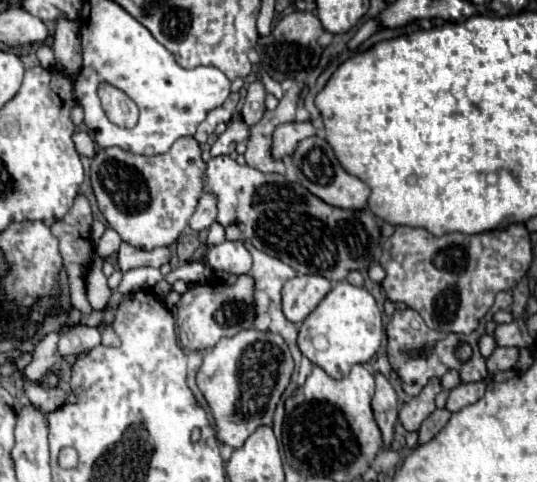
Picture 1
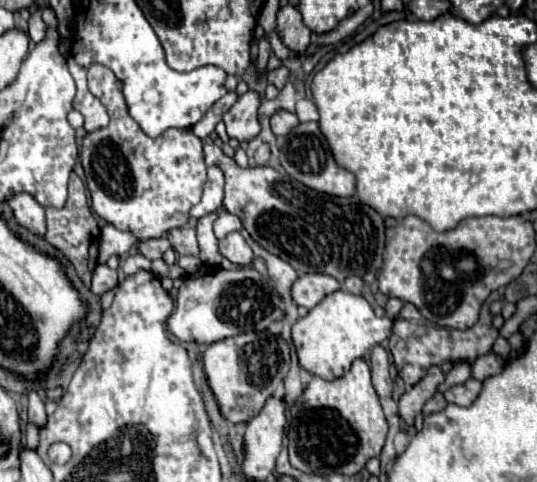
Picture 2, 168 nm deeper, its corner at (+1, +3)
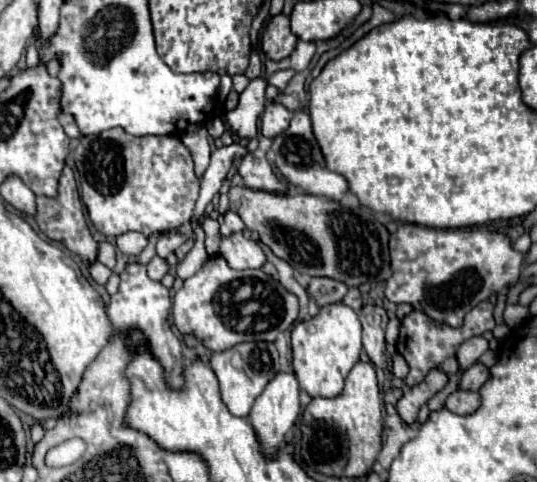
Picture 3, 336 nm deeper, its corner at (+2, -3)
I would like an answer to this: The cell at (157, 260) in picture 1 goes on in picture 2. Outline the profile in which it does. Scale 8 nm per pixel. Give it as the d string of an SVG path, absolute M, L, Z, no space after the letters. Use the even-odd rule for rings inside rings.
M163 236L163 238L153 238L153 240L143 240L139 242L139 252L149 258L149 260L157 260L163 256L163 252L169 248L169 240Z

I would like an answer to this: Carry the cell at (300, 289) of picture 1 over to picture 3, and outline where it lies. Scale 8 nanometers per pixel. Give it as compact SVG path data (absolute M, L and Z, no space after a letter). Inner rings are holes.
M312 278L308 284L308 294L310 298L316 302L318 308L332 304L332 302L340 302L346 294L346 284L338 282L338 280L330 280L330 278Z

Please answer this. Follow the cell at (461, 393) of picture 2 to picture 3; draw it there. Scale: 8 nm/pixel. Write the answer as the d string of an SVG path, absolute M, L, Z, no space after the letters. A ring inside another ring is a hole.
M456 390L446 398L446 408L454 414L472 414L480 406L480 394L468 390Z

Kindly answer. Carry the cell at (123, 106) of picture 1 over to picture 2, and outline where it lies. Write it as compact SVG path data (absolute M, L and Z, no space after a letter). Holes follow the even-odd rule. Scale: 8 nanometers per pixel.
M93 62L87 78L91 94L105 104L111 116L109 126L87 132L81 144L81 164L91 194L91 208L99 218L119 230L133 232L139 240L167 236L169 230L185 226L189 210L201 200L207 180L203 142L189 128L171 128L159 138L145 136L127 112L115 74L107 66Z

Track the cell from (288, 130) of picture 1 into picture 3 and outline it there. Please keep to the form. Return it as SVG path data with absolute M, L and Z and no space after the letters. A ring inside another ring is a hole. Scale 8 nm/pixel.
M268 102L262 114L262 134L274 138L288 128L290 120L292 120L292 112L288 112L282 104Z

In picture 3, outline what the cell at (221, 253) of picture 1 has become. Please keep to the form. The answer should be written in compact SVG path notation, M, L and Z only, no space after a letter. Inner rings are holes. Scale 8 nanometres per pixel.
M236 232L220 242L220 256L230 264L234 270L246 270L246 268L262 268L266 262L266 256L258 242L244 238L242 232Z

